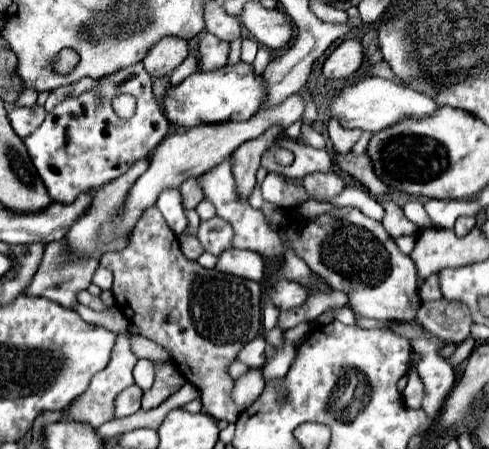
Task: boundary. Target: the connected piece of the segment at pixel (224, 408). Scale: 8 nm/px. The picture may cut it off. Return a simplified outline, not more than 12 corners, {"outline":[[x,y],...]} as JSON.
{"outline":[[156,206],[100,264],[204,412],[236,422],[228,366],[262,284],[184,258]]}

